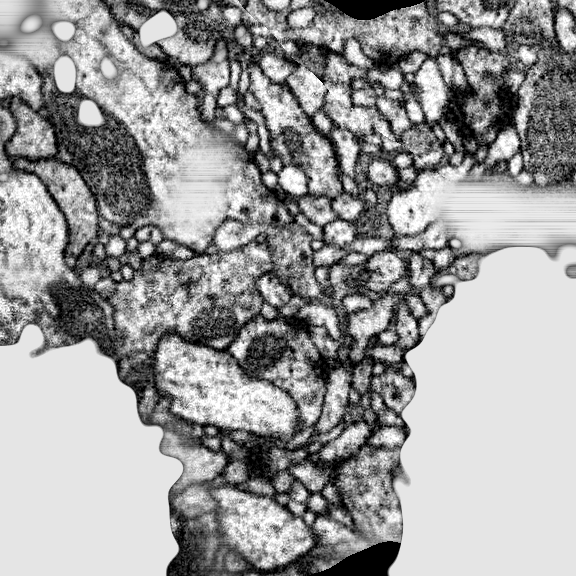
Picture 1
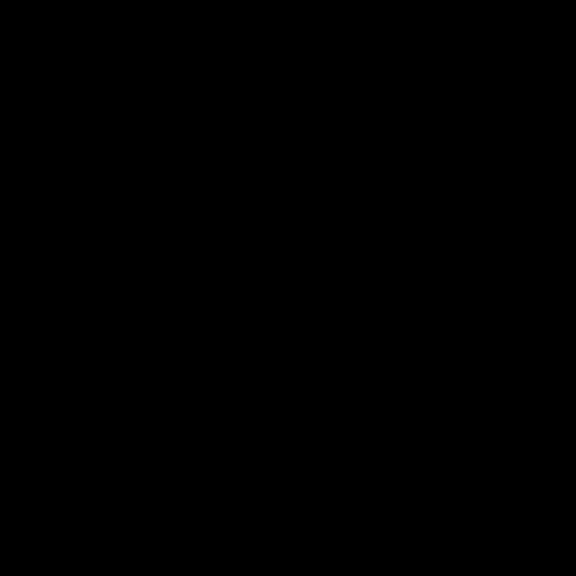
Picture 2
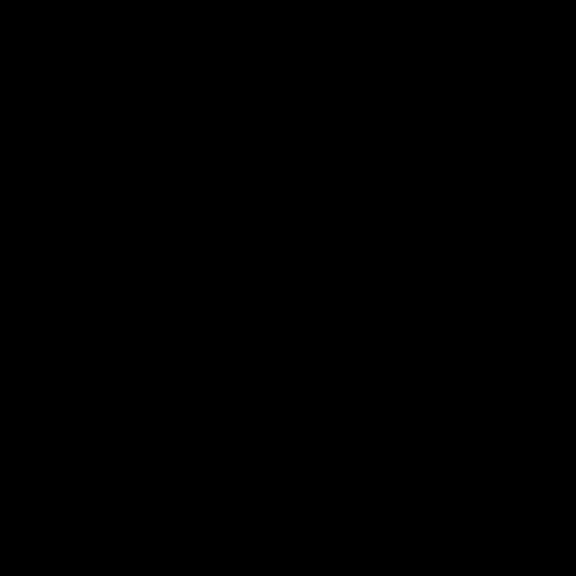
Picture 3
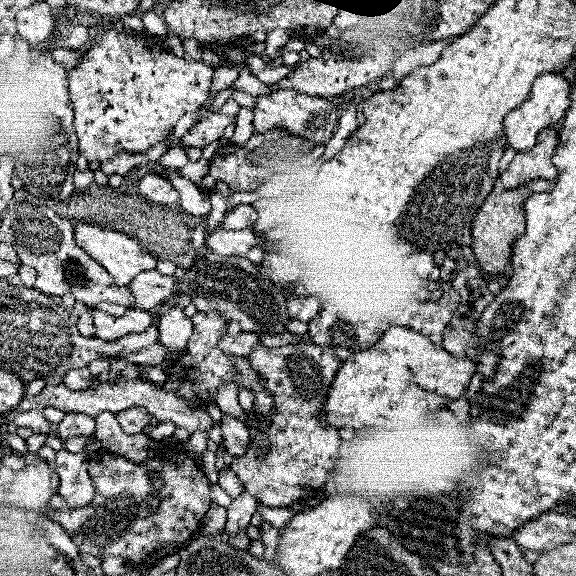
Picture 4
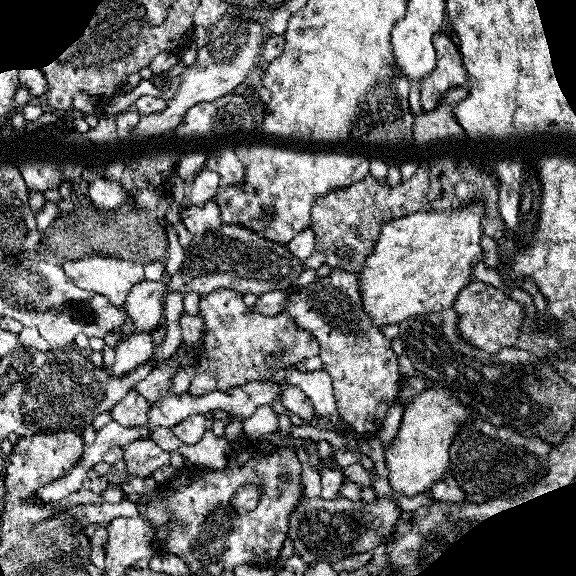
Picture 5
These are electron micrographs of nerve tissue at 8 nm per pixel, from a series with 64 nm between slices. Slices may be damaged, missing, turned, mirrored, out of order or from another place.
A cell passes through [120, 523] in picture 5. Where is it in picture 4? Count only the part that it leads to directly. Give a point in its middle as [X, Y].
[33, 486]

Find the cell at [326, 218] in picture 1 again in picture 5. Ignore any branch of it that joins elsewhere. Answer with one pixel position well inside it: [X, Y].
[223, 159]

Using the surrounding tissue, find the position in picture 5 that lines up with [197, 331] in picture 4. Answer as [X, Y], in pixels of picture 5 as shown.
[211, 314]

